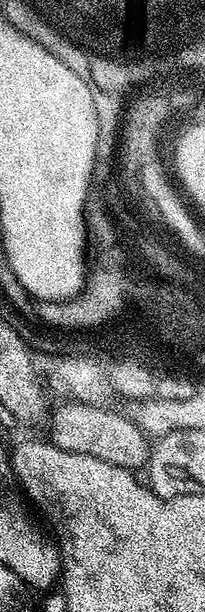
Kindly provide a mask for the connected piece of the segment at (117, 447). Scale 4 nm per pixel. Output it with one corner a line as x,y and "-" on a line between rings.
60,402
64,404
55,405
50,416
52,443
58,445
62,450
70,450
74,454
86,454
90,458
102,458
102,462
110,462
114,466
123,468
136,468
147,465
150,451
150,440
143,430
127,415
122,416
118,412
107,412
100,404
82,404
79,402

